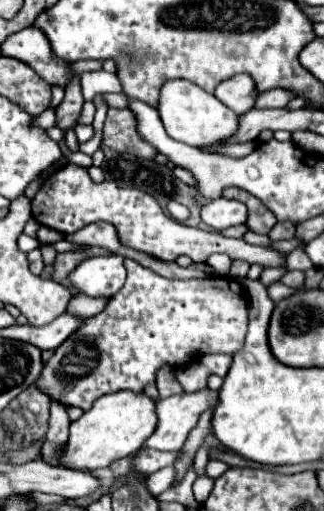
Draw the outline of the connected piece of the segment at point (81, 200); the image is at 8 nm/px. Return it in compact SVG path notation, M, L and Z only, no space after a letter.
M67 163L65 167L59 167L49 175L49 179L41 185L37 195L31 199L31 213L39 225L51 227L65 235L71 235L95 221L109 221L117 229L117 235L123 241L121 245L143 251L167 263L175 261L181 255L187 255L193 261L201 263L213 253L225 253L231 259L245 259L249 263L257 263L263 267L285 265L285 255L277 251L249 245L243 239L229 239L221 233L187 227L175 221L173 217L165 215L153 195L139 191L135 187L117 187L113 181L95 183L91 181L85 167L73 163Z

